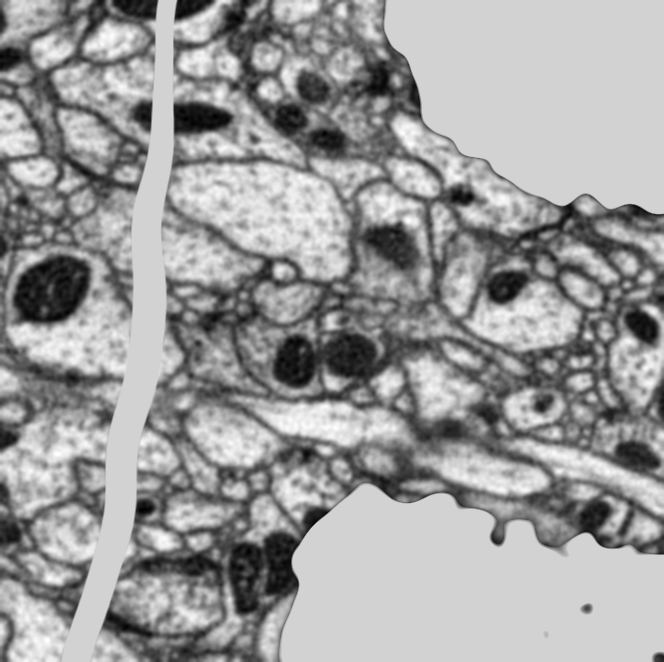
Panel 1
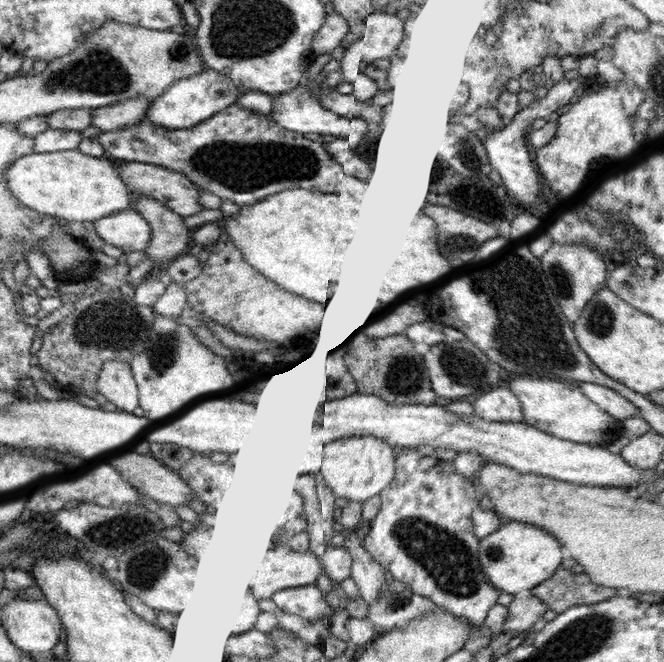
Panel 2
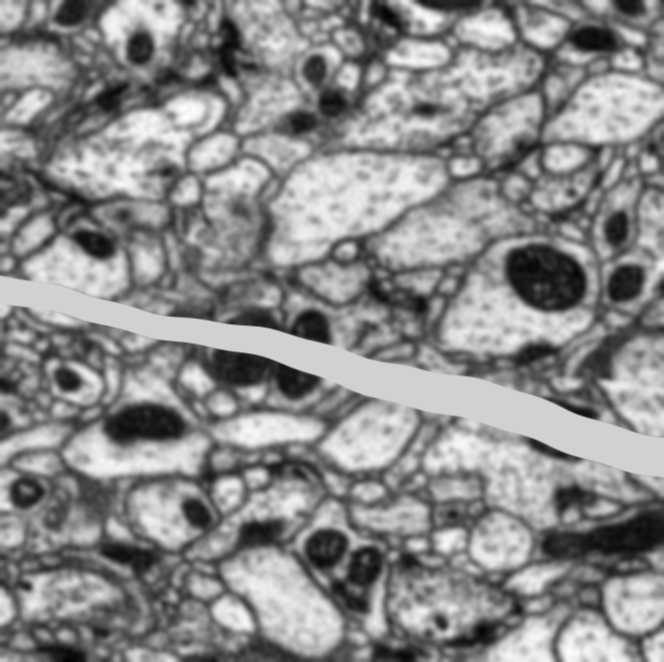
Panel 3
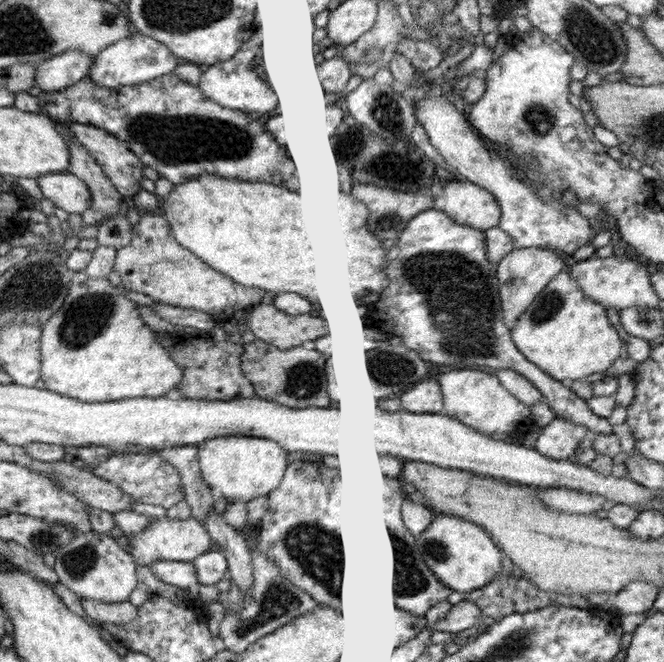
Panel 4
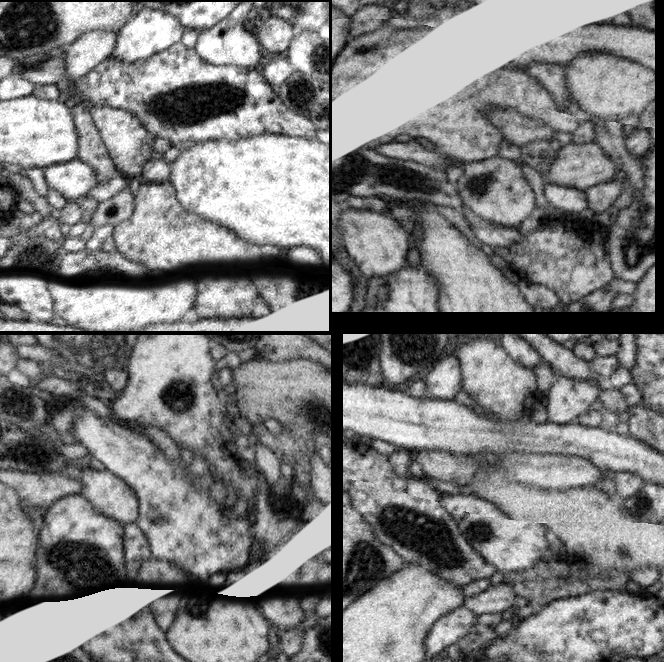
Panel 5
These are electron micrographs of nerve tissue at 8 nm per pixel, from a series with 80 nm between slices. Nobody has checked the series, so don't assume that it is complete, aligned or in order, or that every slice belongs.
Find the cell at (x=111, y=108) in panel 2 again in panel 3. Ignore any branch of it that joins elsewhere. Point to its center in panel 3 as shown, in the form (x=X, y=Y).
(x=544, y=31)

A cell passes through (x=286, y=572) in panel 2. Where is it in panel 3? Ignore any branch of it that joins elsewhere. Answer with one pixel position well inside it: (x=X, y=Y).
(x=405, y=515)

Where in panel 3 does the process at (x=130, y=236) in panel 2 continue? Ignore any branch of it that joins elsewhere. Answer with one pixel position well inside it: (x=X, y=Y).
(x=565, y=158)

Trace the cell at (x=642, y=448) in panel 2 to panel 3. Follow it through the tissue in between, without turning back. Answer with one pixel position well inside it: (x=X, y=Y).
(x=75, y=382)

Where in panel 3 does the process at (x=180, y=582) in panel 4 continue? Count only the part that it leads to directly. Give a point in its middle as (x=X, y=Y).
(x=444, y=542)

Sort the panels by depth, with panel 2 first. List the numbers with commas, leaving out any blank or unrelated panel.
2, 4, 5, 1, 3

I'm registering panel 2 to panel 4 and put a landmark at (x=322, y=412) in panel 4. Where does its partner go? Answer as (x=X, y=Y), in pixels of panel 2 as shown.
(x=428, y=409)

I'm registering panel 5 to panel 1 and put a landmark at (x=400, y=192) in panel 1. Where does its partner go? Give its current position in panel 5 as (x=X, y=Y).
(x=98, y=509)

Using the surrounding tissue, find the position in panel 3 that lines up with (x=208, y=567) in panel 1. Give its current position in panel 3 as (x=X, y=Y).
(x=399, y=570)

